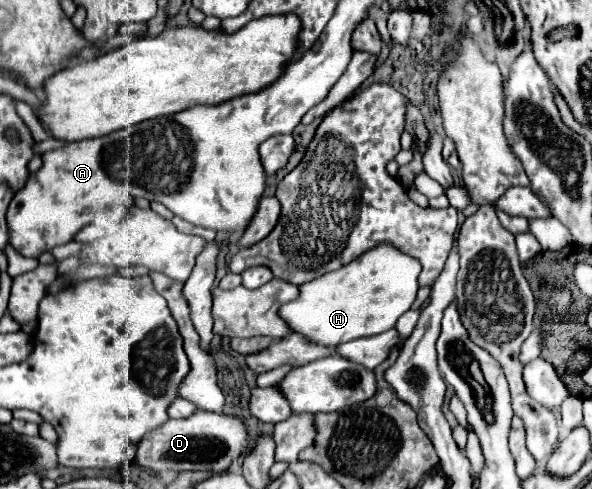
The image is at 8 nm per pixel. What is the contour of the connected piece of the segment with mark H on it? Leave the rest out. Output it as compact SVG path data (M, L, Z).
M380 244L372 252L364 252L350 264L318 276L300 286L300 296L282 304L278 316L296 334L318 346L338 346L364 336L374 336L394 328L396 320L410 310L418 292L420 262Z

